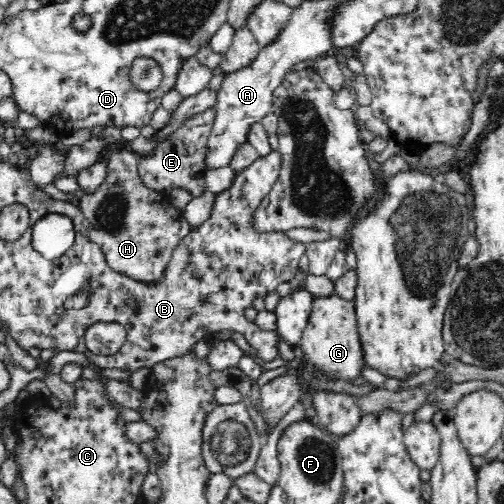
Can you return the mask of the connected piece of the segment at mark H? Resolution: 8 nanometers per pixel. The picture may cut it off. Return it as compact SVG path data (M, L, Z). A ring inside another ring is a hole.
M132 150L110 154L104 182L76 203L86 217L89 237L99 246L110 268L136 282L158 284L166 275L175 246L191 226L184 213L170 204L166 192L144 185L138 170L139 157Z

